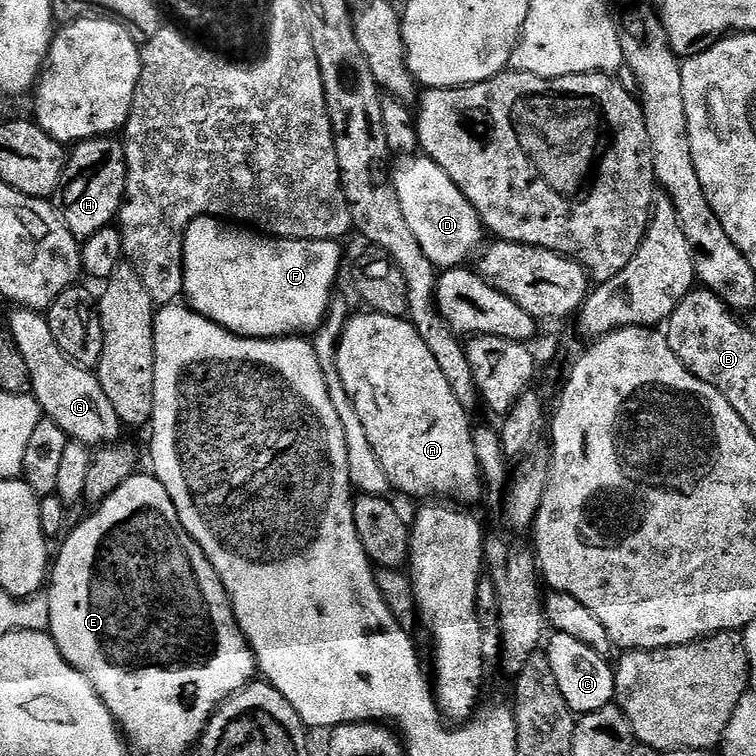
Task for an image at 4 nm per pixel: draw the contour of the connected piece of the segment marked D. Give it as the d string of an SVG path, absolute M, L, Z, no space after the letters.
M416 154L411 158L401 159L399 163L397 168L395 165L390 179L398 196L402 215L410 225L410 230L414 230L418 246L422 246L422 254L426 254L426 258L430 258L430 262L440 270L461 267L472 255L473 259L485 243L484 236L486 237L484 223L480 221L480 215L474 210L474 206L470 206L458 186L454 186L446 170L442 170L442 166L438 166L427 156Z

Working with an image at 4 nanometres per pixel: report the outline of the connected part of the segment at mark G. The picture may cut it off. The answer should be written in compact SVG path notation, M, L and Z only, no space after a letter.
M13 307L11 311L6 331L14 338L18 350L22 350L32 379L31 395L40 403L41 413L62 426L69 441L89 446L117 443L121 439L122 425L118 414L114 414L114 406L110 406L102 391L95 371L80 367L64 353L58 342L54 342L47 315L33 312L31 308Z

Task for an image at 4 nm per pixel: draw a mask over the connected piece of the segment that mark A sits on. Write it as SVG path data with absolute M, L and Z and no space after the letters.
M365 311L365 316L349 315L344 329L341 330L336 342L336 359L334 366L338 370L338 378L342 378L342 386L354 406L358 410L358 418L362 422L362 430L366 430L366 438L370 438L370 446L382 466L386 470L386 478L393 489L397 488L404 496L417 496L420 502L427 501L429 498L443 498L448 502L455 502L460 506L472 506L477 499L482 496L482 481L480 478L480 467L478 460L474 458L474 446L472 442L473 427L468 426L469 409L454 398L454 390L450 390L450 382L446 382L446 374L438 367L438 361L434 359L434 354L430 354L430 346L422 342L422 334L413 326L412 321L399 316L387 316L381 312Z

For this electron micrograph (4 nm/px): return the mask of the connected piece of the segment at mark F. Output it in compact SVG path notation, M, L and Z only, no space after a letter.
M199 216L184 235L184 296L193 312L197 312L199 316L205 316L207 320L212 320L216 324L221 324L229 332L235 332L238 336L257 340L275 340L292 338L297 334L308 334L304 332L311 333L324 323L328 306L334 299L332 287L335 286L336 275L340 272L340 246L335 240L282 240L267 234L257 234L247 227L225 222L215 216Z

